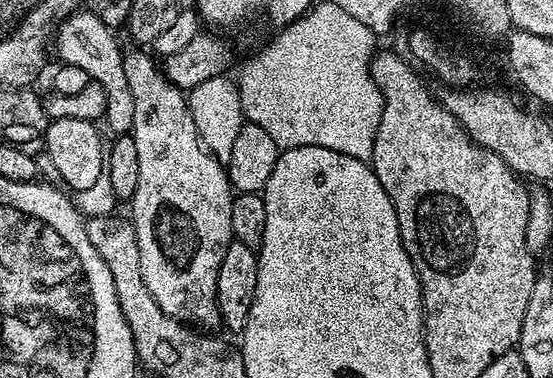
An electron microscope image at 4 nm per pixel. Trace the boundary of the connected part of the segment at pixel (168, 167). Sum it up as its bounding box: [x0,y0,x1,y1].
[124,50,234,329]

